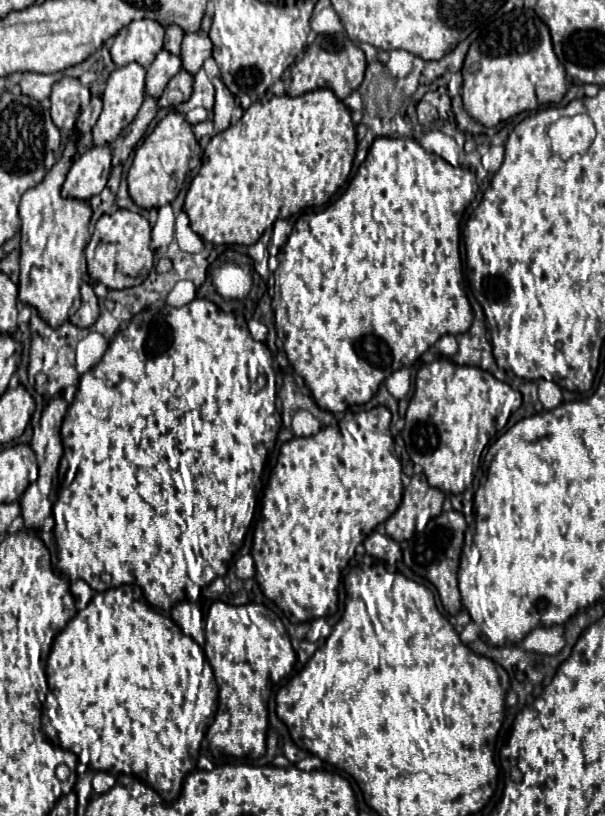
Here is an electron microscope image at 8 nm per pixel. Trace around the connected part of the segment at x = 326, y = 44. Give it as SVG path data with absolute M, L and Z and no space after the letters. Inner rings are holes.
M334 34L334 36L316 36L306 52L304 58L292 66L292 76L286 86L288 96L300 96L316 88L330 88L334 94L344 100L352 90L360 86L364 80L364 70L366 70L366 58L364 52L344 34Z

